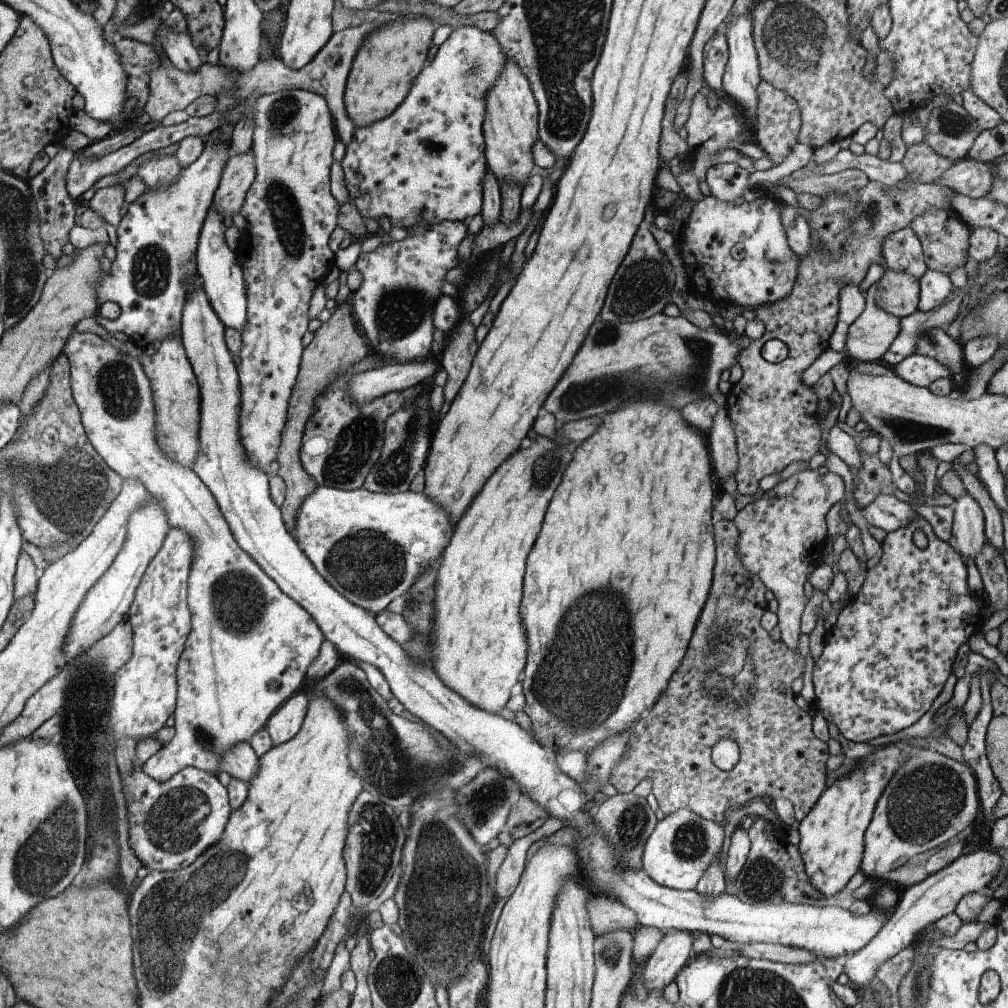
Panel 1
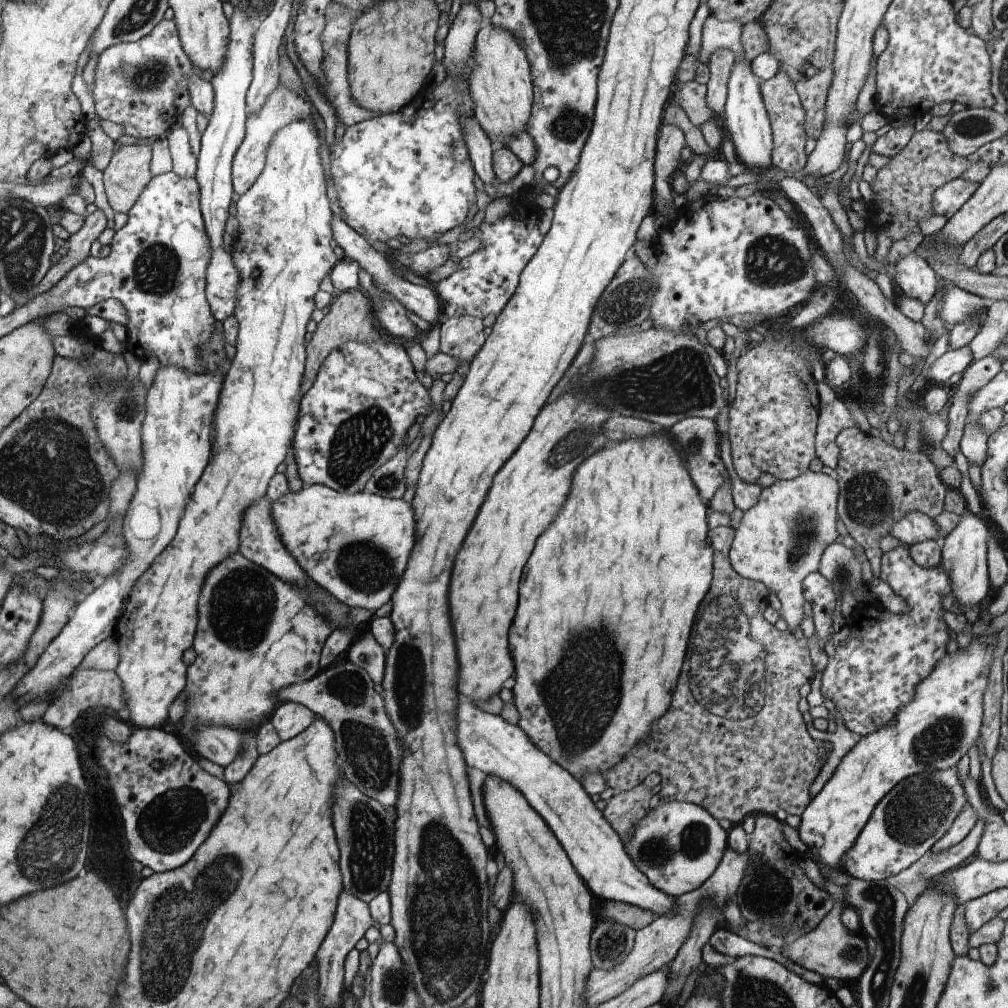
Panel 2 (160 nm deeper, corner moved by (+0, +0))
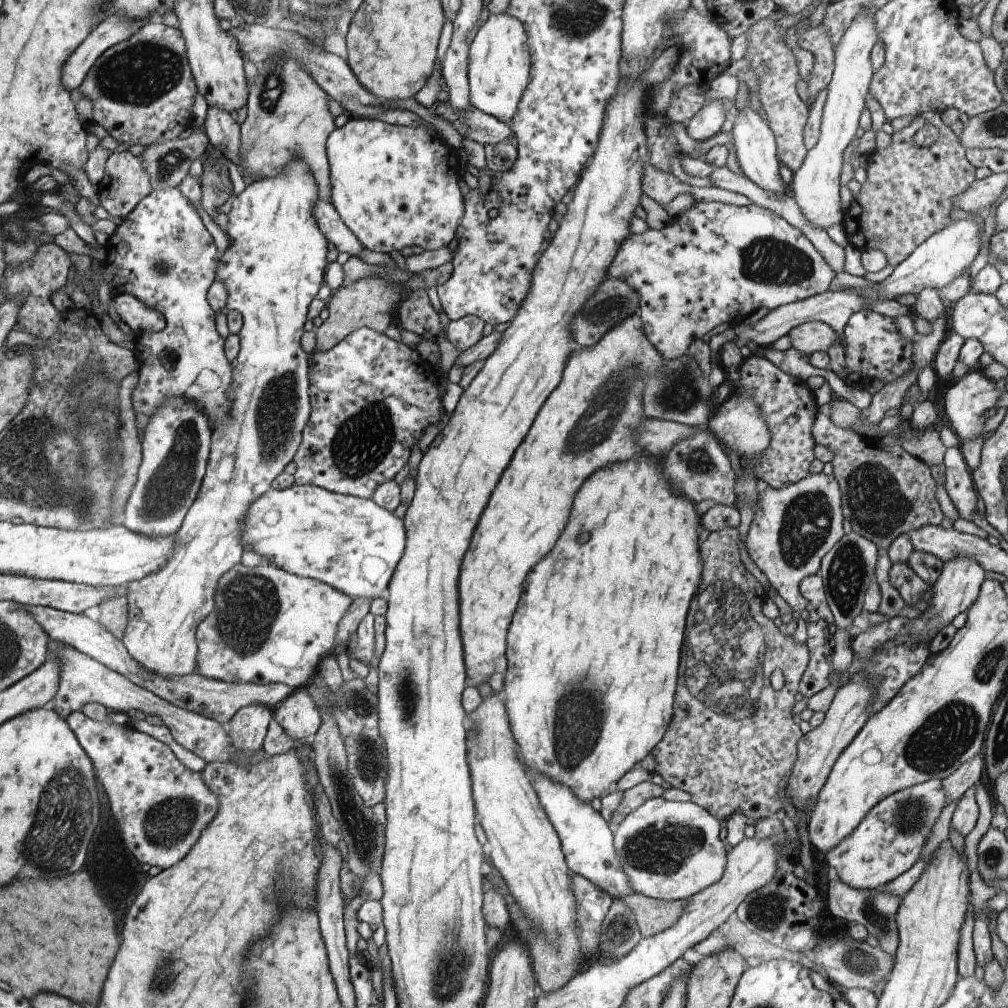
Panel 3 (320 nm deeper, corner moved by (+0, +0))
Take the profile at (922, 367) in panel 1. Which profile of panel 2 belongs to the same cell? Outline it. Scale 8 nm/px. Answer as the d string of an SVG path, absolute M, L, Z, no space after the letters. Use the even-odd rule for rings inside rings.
M966 345L958 350L947 351L934 361L932 367L928 370L926 378L944 385L944 382L952 374L964 372L973 361L970 345Z

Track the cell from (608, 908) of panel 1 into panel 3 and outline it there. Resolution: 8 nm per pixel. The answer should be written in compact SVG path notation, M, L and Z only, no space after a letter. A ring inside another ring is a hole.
M632 893L625 898L627 907L635 914L639 931L644 939L674 926L682 916L687 900L663 901L643 894Z

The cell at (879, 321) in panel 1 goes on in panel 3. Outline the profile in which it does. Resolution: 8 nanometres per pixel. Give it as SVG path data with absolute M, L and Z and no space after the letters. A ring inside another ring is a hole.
M806 321L799 324L791 328L787 336L792 347L809 356L816 351L827 352L831 344L841 337L831 326L820 321Z

